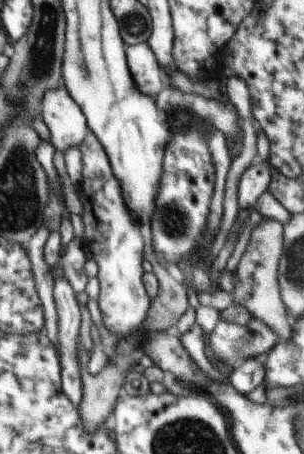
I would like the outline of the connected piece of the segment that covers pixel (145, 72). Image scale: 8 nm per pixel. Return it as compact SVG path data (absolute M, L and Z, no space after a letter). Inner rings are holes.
M144 43L126 47L126 57L130 57L130 73L138 77L138 85L142 85L142 93L153 98L162 89L162 69L160 69L154 54Z

